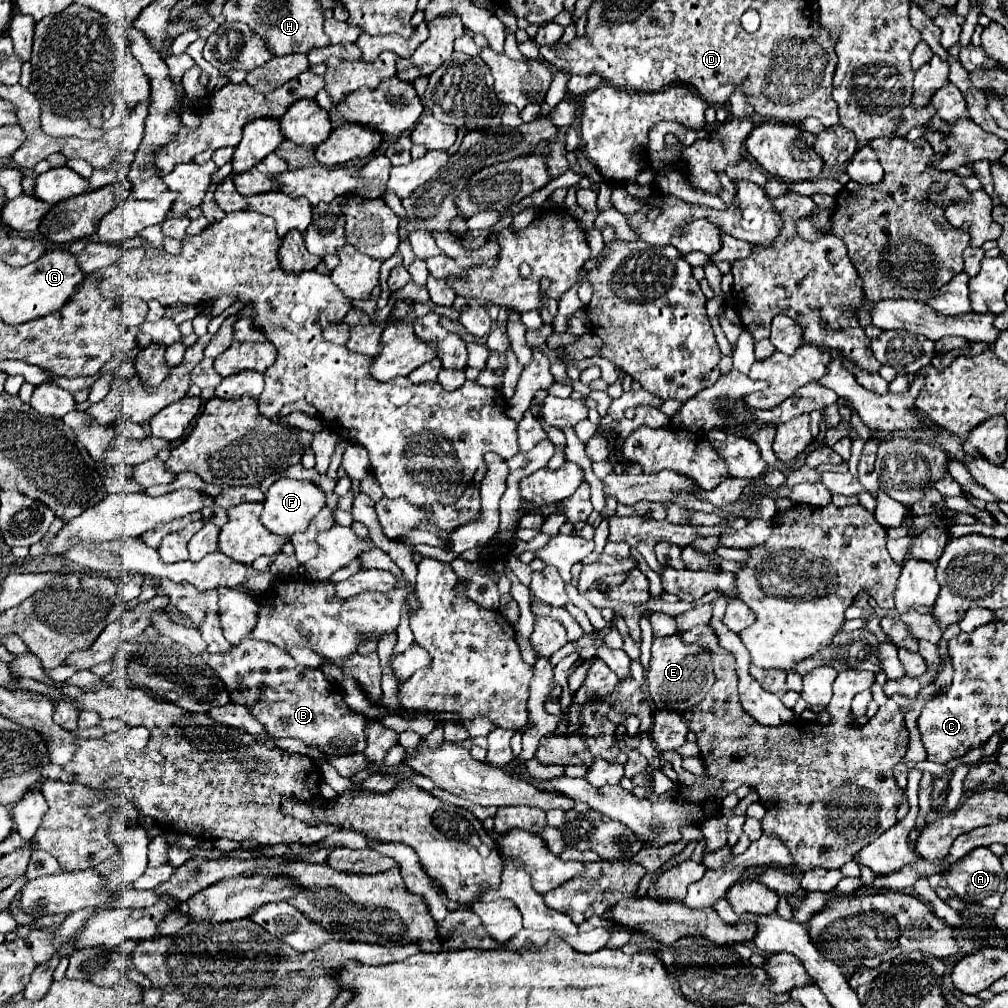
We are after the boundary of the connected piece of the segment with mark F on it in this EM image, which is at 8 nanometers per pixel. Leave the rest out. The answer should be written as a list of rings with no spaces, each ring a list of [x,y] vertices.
[[[277,479],[265,495],[265,509],[261,515],[261,523],[275,535],[293,535],[305,531],[323,505],[325,505],[325,495],[311,481]]]

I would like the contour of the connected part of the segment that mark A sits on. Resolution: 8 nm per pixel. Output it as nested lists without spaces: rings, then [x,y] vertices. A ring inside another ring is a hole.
[[[973,849],[965,859],[957,861],[947,875],[949,889],[965,903],[979,903],[999,909],[1005,891],[1007,873],[991,849]]]

